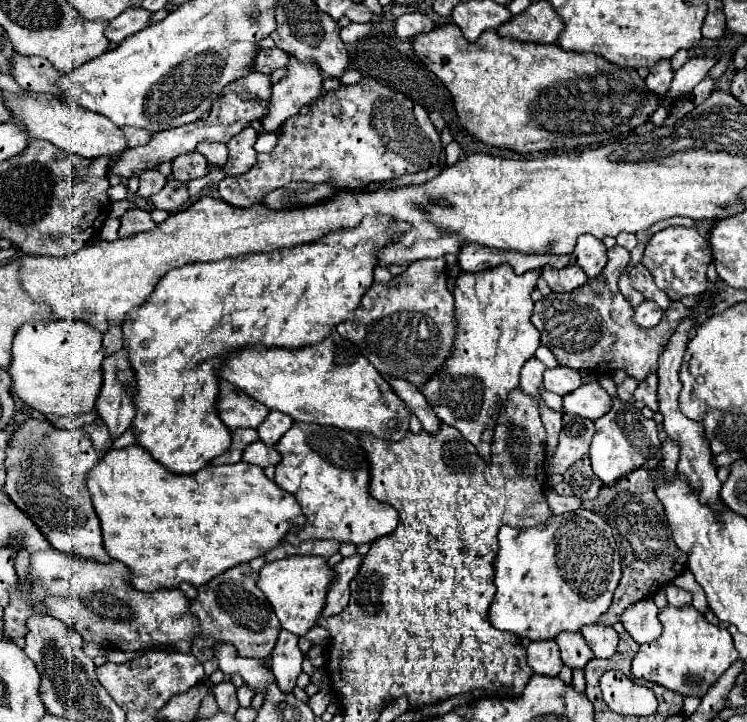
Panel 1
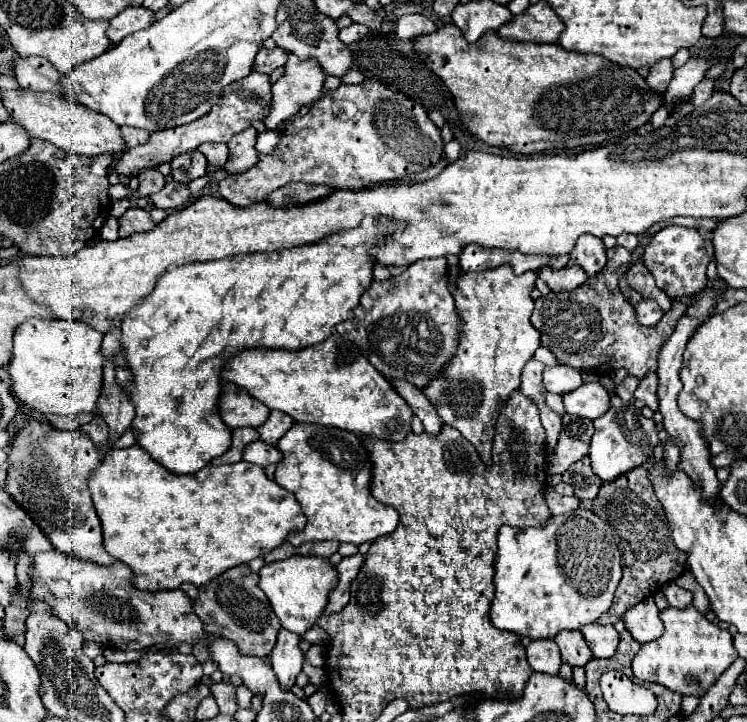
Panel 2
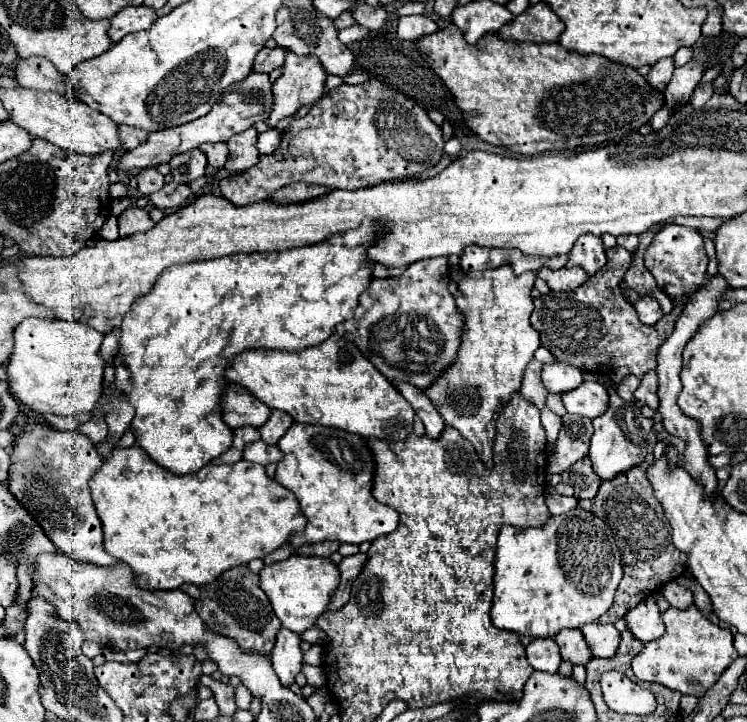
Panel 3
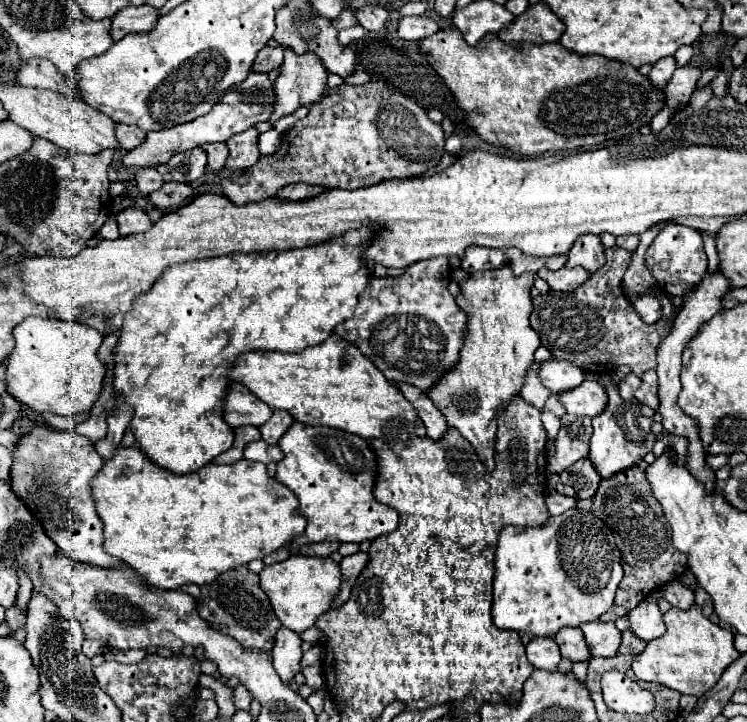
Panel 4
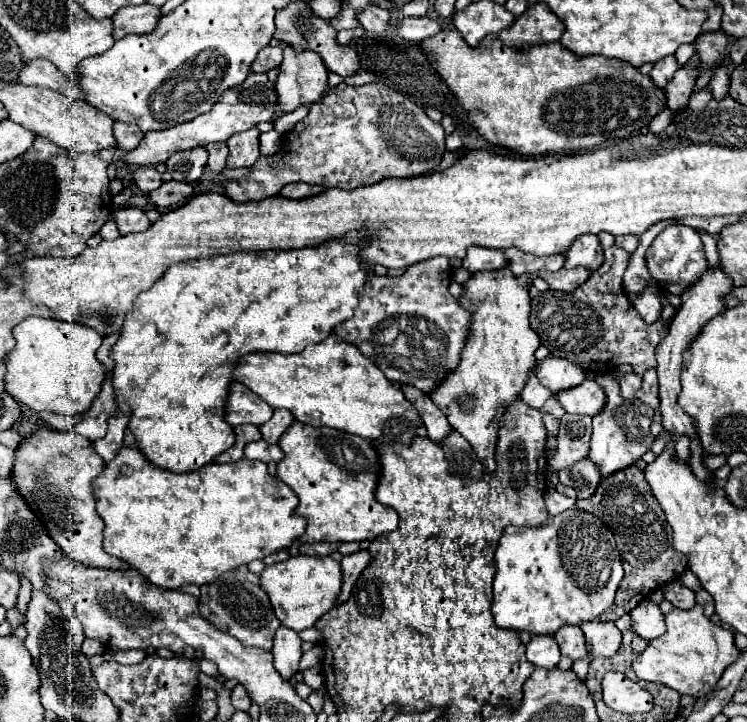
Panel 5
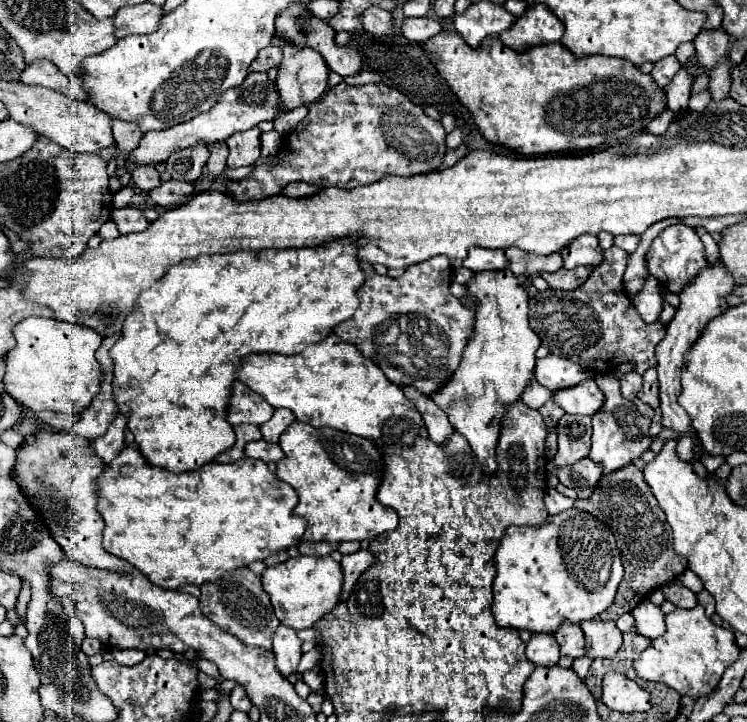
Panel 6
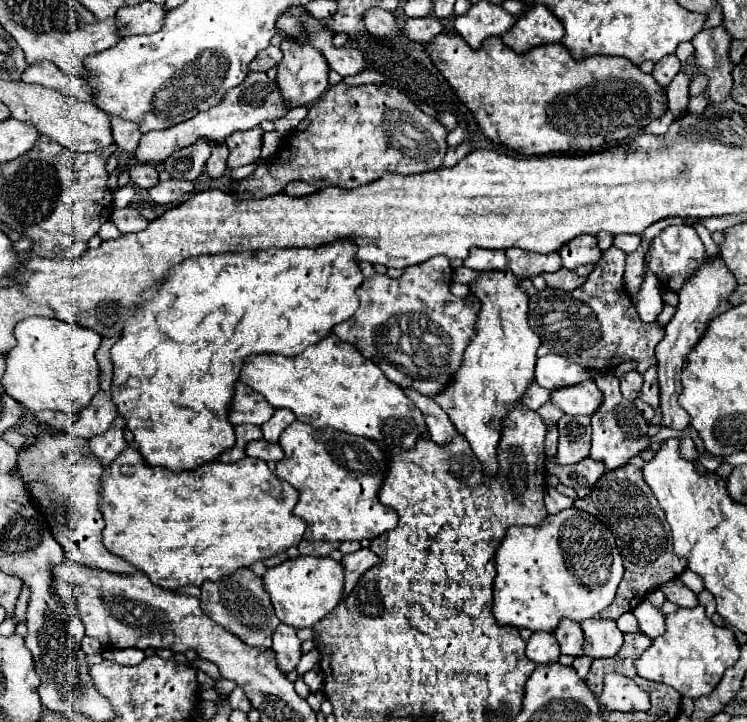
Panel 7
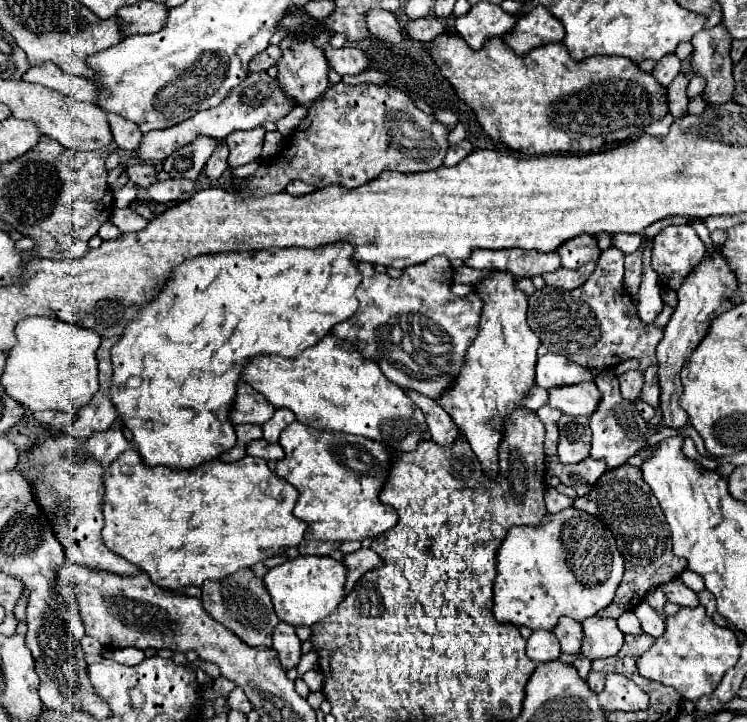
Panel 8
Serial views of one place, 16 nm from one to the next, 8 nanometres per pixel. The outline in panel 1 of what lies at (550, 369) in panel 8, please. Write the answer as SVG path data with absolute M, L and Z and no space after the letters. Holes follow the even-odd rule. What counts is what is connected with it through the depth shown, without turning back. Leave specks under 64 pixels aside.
M558 366L558 368L546 368L544 372L544 386L546 390L558 394L558 396L566 396L570 392L574 392L578 386L582 386L582 378L578 370L566 368L566 366Z

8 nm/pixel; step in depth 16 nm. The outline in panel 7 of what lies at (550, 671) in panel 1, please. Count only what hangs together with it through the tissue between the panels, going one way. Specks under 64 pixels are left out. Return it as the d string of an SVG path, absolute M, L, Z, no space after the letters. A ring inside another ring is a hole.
M534 632L526 644L526 656L536 664L554 664L560 658L560 646L550 632Z

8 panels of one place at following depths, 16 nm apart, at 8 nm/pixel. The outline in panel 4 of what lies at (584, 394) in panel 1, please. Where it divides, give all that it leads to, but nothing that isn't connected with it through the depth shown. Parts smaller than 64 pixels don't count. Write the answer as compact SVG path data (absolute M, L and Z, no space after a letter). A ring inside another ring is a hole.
M586 380L578 388L562 392L560 400L562 400L568 414L594 418L594 416L600 416L600 412L606 410L608 394L598 382Z

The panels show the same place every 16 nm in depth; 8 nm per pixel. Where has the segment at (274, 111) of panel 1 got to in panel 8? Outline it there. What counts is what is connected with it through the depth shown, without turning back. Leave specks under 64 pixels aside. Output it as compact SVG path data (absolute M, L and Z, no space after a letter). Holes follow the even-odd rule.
M288 36L280 42L282 60L278 62L278 82L288 100L292 100L296 106L308 106L316 98L324 94L328 88L328 62L324 60L324 54L316 50L316 46L310 42L310 38L294 38Z

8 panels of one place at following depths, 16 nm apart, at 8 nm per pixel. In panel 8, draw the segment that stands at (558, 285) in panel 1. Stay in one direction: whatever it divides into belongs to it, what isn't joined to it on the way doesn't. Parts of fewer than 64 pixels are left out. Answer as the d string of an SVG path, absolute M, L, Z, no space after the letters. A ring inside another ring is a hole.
M584 264L576 270L568 270L568 268L558 268L552 274L542 274L542 278L546 280L546 286L558 288L558 290L574 290L580 284L584 284L588 280L588 276L594 272L596 264Z

